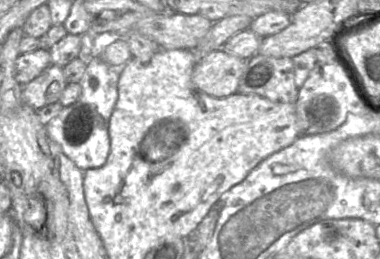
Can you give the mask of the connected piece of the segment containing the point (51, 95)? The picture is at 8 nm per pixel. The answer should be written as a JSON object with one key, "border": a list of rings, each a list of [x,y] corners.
{"border":[[[48,66],[38,77],[22,86],[21,95],[24,104],[38,110],[59,101],[67,87],[63,67]]]}

